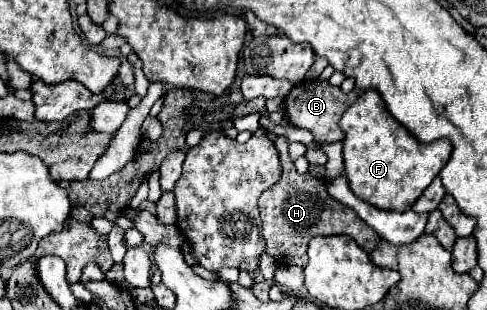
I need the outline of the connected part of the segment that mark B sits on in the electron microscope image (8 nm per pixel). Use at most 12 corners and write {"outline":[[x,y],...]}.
{"outline":[[304,80],[284,100],[292,126],[318,142],[344,138],[340,118],[356,102],[330,82]]}

